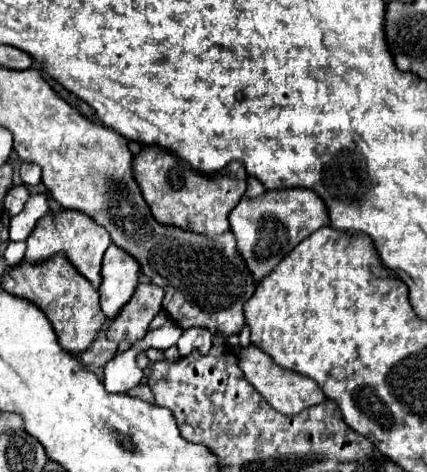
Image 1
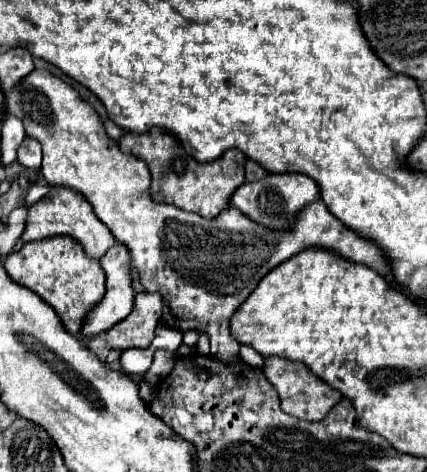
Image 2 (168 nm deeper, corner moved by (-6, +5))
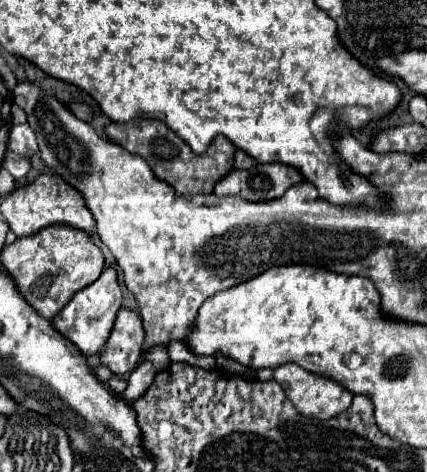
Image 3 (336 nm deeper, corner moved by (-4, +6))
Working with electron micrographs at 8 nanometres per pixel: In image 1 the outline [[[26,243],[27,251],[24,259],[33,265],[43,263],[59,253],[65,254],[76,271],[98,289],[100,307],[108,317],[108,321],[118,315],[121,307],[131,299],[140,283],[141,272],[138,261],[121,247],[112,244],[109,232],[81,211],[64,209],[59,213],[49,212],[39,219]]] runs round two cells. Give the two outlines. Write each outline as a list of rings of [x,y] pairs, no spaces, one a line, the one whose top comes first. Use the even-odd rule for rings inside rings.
[[[64,209],[59,213],[49,212],[48,215],[39,219],[37,226],[26,240],[25,260],[33,265],[43,263],[46,259],[51,259],[59,253],[65,254],[65,257],[73,264],[76,271],[82,277],[85,277],[95,289],[99,289],[102,282],[101,269],[102,261],[111,246],[112,241],[109,232],[100,227],[81,211]]]
[[[111,244],[102,261],[99,286],[100,307],[108,321],[118,315],[121,307],[131,299],[140,283],[140,265],[121,247]]]

